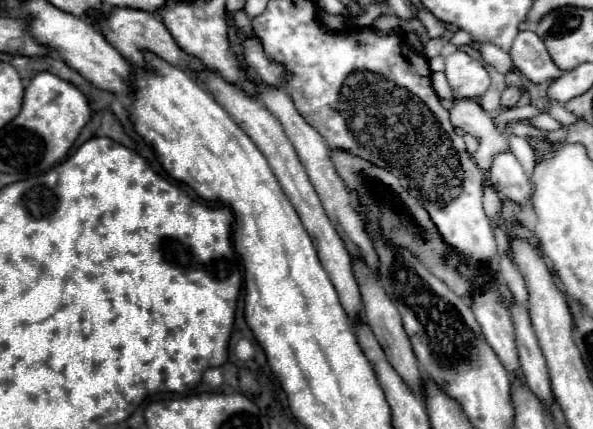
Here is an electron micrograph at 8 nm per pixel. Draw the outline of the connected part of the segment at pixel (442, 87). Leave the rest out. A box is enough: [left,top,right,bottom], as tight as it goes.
[431,72,453,98]

